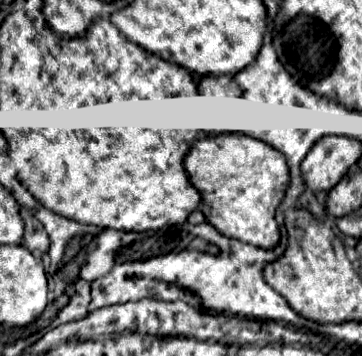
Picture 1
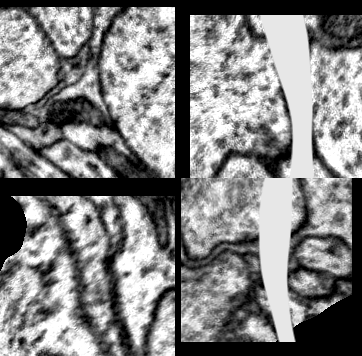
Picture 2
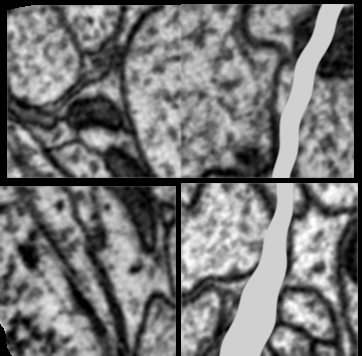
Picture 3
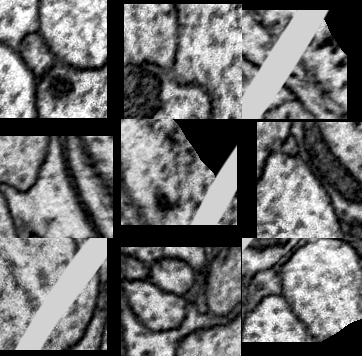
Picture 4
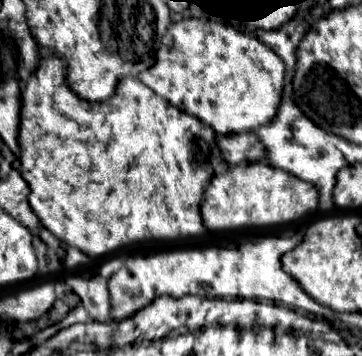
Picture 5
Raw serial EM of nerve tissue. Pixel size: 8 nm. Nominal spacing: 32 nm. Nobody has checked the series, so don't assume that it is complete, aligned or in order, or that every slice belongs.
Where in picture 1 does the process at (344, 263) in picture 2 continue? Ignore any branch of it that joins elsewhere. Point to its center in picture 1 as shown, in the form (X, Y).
(333, 157)

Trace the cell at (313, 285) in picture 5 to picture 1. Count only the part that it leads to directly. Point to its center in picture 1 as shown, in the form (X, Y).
(320, 285)

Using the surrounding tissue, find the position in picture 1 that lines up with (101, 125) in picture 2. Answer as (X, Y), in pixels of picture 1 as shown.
(100, 240)

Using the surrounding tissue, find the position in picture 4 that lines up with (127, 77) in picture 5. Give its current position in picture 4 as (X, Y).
(174, 77)

